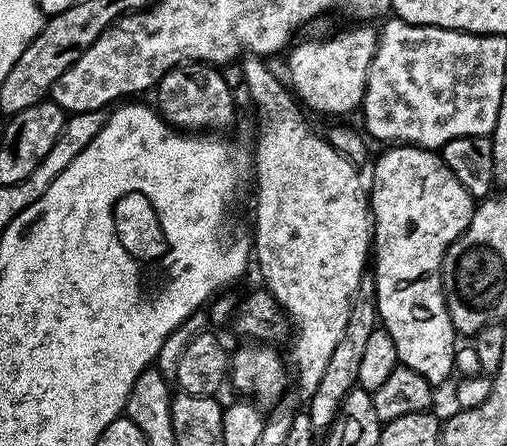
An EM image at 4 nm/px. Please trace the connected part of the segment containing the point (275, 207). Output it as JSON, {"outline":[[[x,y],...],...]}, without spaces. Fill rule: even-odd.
{"outline":[[[251,54],[245,55],[239,61],[240,68],[244,71],[244,84],[248,87],[248,92],[252,95],[252,100],[256,103],[258,111],[264,115],[264,121],[260,124],[260,138],[256,142],[256,152],[254,148],[254,184],[256,180],[256,236],[254,232],[254,264],[260,267],[260,276],[264,279],[263,287],[267,289],[273,298],[283,308],[283,312],[290,321],[294,329],[292,342],[292,360],[290,356],[290,368],[296,371],[296,392],[303,398],[311,398],[314,390],[318,390],[318,382],[322,382],[322,373],[326,371],[326,366],[330,363],[330,354],[334,354],[334,346],[338,346],[338,338],[342,338],[342,330],[346,330],[346,318],[348,311],[352,309],[352,302],[357,292],[360,291],[360,282],[365,279],[364,267],[370,264],[370,249],[374,244],[374,221],[370,207],[370,196],[366,191],[366,184],[360,181],[361,169],[352,164],[334,146],[328,144],[323,135],[315,136],[310,125],[304,121],[301,105],[297,103],[291,95],[284,93],[282,85],[276,81],[276,76],[267,68],[265,61],[261,57]]]}

